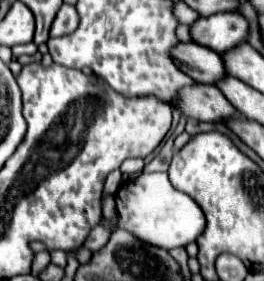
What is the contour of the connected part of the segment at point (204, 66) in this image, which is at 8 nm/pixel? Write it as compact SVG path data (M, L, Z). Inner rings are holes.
M180 42L180 46L172 48L172 56L176 58L180 70L188 74L194 82L216 84L226 76L220 54L208 50L206 46L196 46L196 42Z

